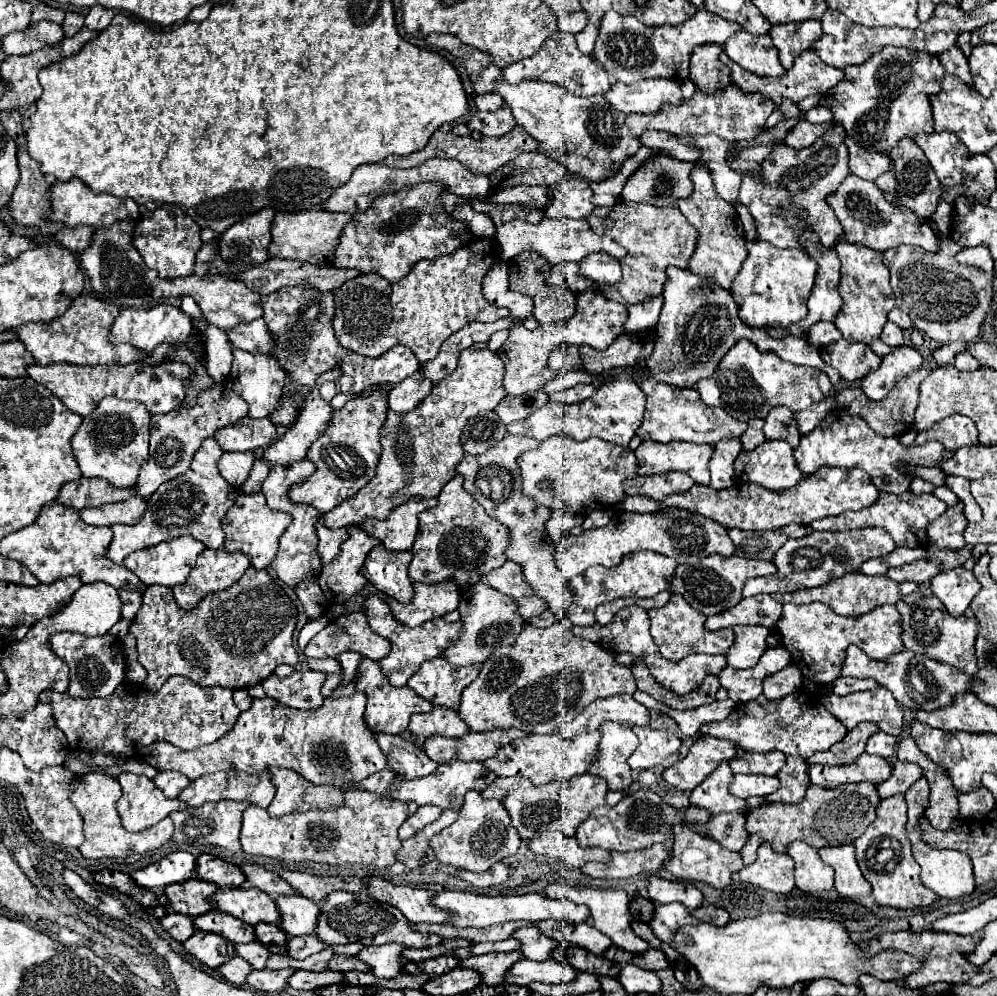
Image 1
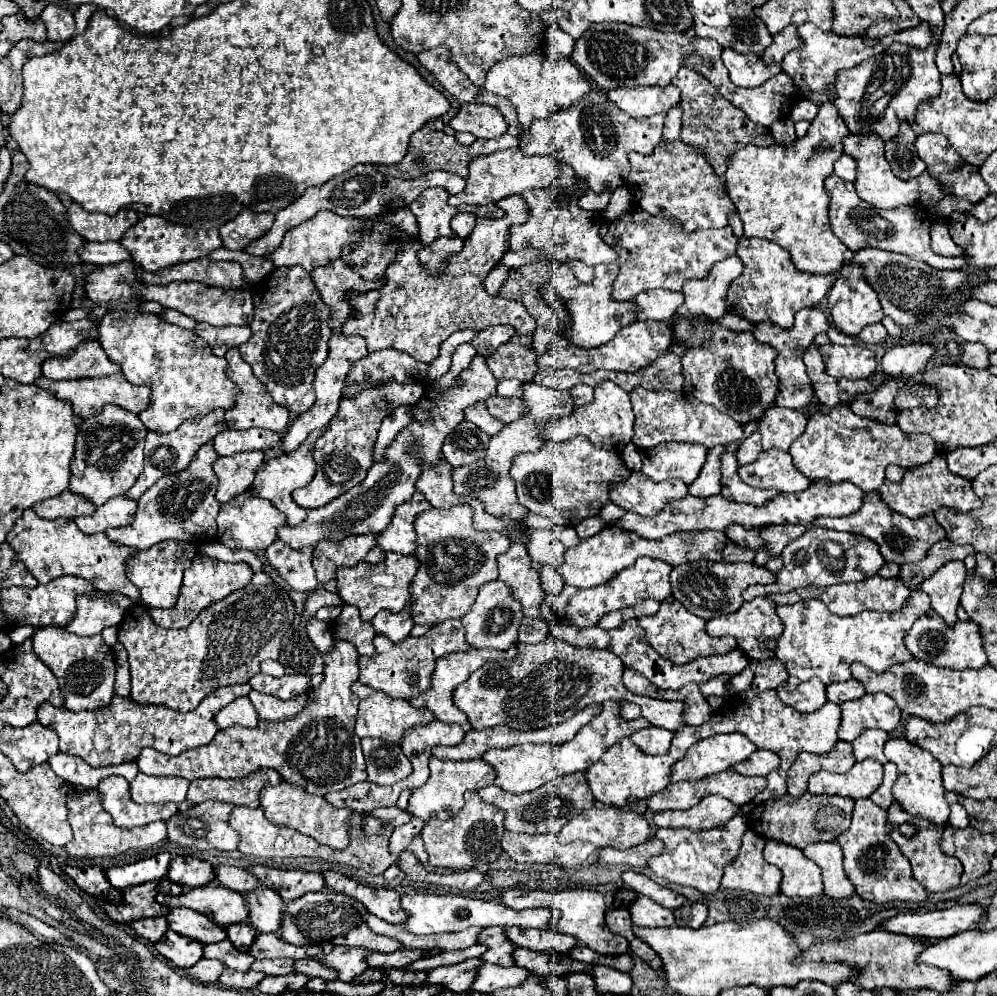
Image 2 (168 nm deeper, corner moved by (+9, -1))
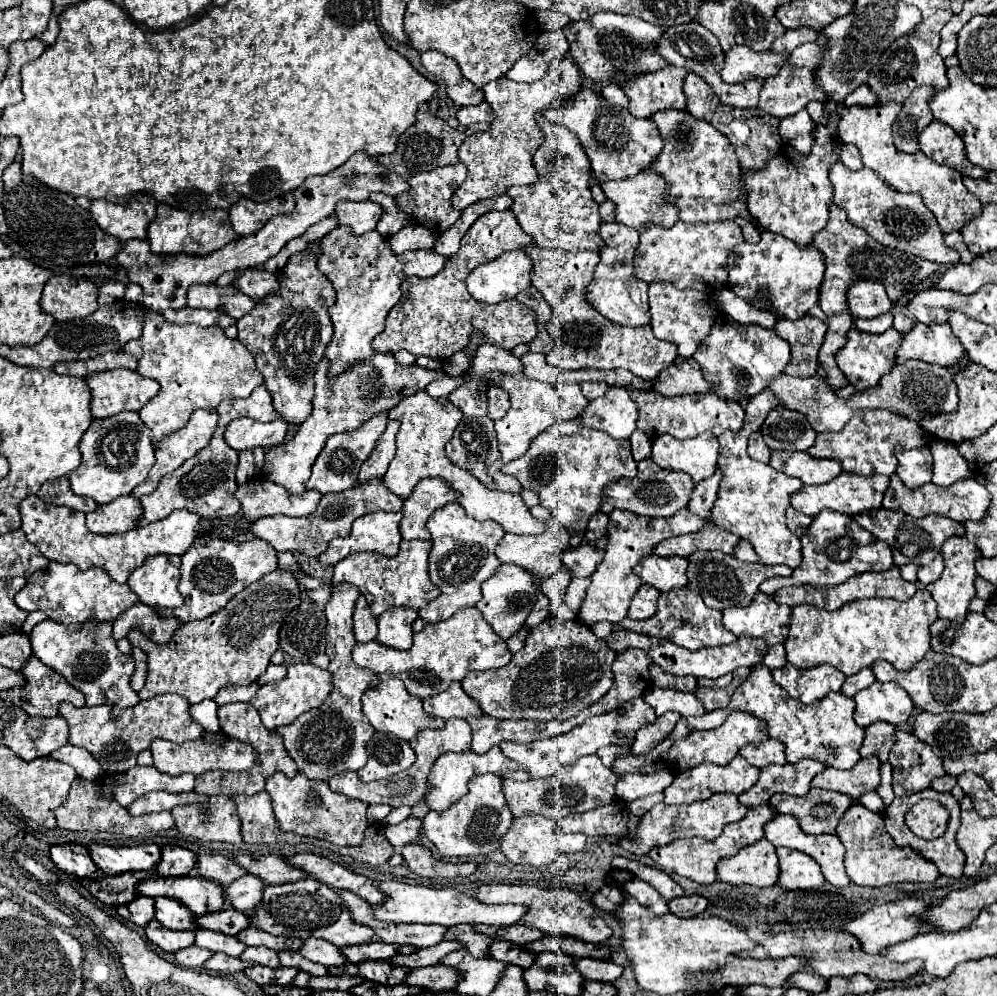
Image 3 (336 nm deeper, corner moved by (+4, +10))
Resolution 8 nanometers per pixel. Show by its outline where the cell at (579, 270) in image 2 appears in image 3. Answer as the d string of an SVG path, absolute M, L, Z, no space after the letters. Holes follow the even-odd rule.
M537 246L525 248L533 262L533 286L543 292L543 298L551 304L553 316L549 320L549 334L555 340L553 350L547 354L549 364L559 368L623 368L643 380L655 380L661 370L671 366L677 358L677 346L657 340L651 326L625 328L603 318L587 300L587 286L593 280L593 270L599 260L599 252L561 252L545 250ZM593 330L593 340L589 340Z

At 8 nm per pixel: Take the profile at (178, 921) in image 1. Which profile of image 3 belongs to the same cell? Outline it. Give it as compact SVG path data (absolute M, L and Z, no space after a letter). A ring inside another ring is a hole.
M137 896L131 904L117 906L115 912L135 926L145 926L149 924L149 920L153 920L153 900Z

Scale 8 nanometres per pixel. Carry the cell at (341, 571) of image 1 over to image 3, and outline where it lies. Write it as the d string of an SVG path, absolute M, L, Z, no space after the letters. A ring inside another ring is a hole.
M375 512L365 514L353 522L347 538L335 538L329 542L327 552L319 556L321 564L337 564L349 554L379 552L385 556L397 556L401 534L399 522L403 512Z

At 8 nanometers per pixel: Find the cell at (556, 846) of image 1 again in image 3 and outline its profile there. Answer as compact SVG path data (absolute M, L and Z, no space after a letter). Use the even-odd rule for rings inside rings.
M523 814L515 816L511 828L501 838L501 852L513 864L527 864L527 866L545 866L557 860L557 854L573 854L585 846L587 838L583 834L557 834L555 822L549 816L541 814Z

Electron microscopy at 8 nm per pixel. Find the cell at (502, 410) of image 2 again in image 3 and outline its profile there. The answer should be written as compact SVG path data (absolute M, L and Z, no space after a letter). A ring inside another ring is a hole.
M489 386L487 390L487 416L491 420L499 420L509 410L509 396L499 386Z

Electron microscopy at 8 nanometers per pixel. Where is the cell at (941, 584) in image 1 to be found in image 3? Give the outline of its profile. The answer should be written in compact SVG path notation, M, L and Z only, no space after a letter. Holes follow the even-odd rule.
M965 536L963 538L949 538L943 548L941 548L941 554L943 554L943 560L945 560L945 568L943 568L943 574L937 582L929 584L927 590L929 594L933 596L933 600L937 602L937 612L939 612L939 618L945 618L945 620L953 620L953 622L963 622L967 612L969 612L969 602L975 598L975 578L977 578L977 572L975 572L975 558L981 558L981 552L979 548L969 542Z

